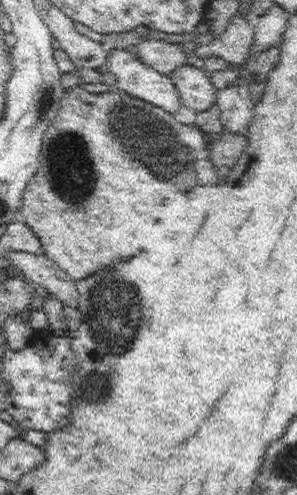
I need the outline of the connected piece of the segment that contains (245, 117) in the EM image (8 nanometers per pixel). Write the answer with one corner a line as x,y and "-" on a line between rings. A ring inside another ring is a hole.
237,85
218,91
216,104
220,107
220,122
224,131
238,136
247,136
256,112
256,103
248,88

